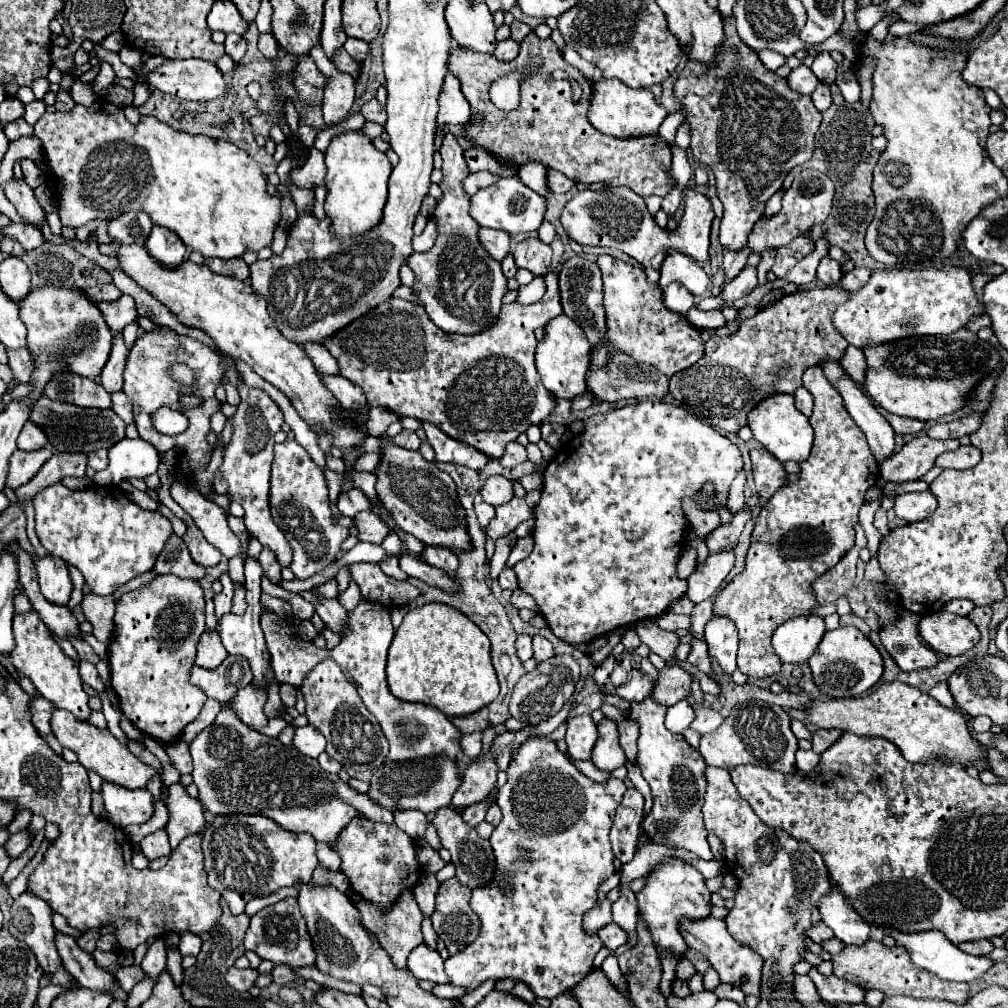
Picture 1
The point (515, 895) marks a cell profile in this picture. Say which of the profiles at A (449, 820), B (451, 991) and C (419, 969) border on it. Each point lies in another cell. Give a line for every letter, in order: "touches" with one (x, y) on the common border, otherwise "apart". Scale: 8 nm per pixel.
A: touches (493, 870)
B: touches (461, 985)
C: touches (445, 972)

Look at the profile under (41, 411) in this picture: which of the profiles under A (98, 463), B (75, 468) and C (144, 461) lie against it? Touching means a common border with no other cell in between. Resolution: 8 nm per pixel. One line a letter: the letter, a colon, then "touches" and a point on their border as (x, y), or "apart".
A: touches (97, 451)
B: touches (70, 452)
C: touches (116, 443)

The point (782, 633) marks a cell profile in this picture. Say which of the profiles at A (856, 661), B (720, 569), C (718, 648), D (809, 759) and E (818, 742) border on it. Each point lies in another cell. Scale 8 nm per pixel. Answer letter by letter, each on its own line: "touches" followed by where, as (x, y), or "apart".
A: touches (817, 646)
B: apart
C: apart
D: apart
E: apart

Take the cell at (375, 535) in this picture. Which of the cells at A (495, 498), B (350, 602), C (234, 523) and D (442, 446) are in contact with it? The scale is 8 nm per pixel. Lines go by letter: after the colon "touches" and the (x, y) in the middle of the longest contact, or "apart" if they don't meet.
A: apart
B: apart
C: apart
D: apart

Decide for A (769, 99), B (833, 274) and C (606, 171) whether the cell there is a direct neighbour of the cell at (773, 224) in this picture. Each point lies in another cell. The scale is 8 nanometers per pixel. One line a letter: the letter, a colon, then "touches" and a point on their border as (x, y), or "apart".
A: touches (747, 239)
B: apart
C: apart

